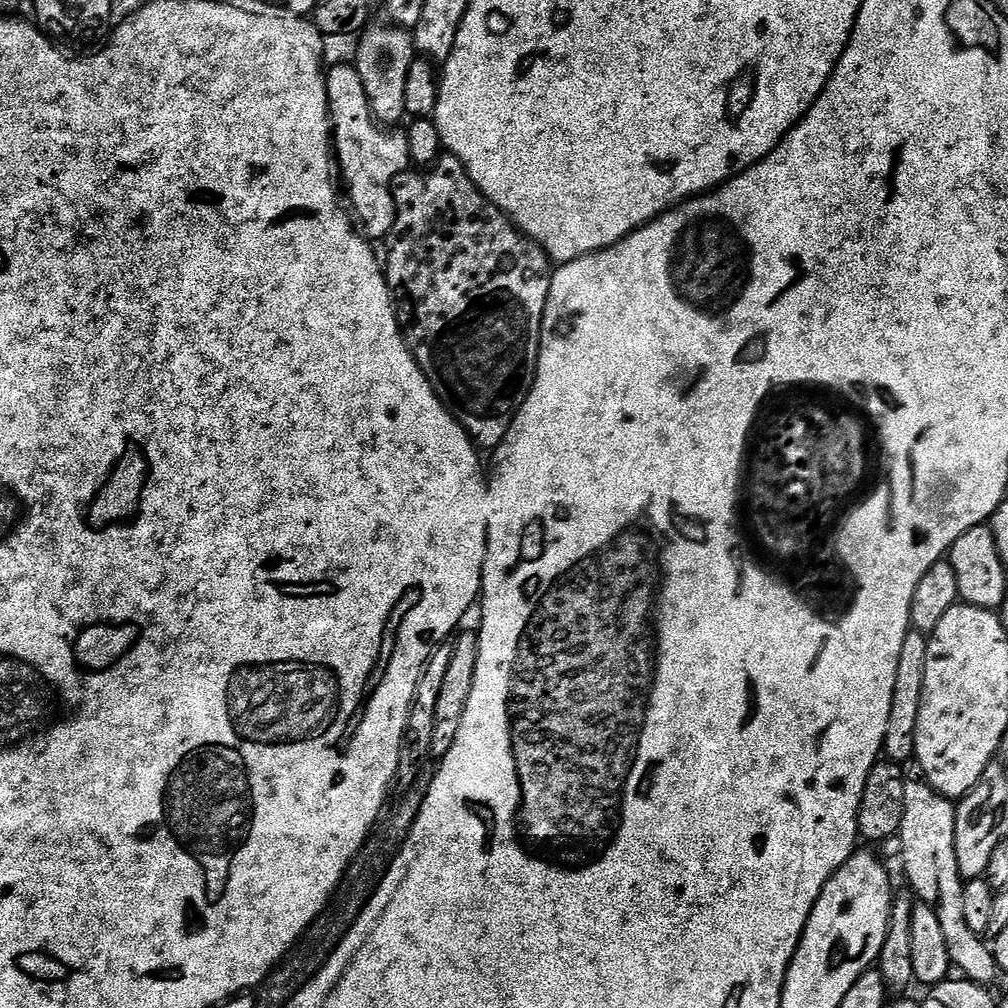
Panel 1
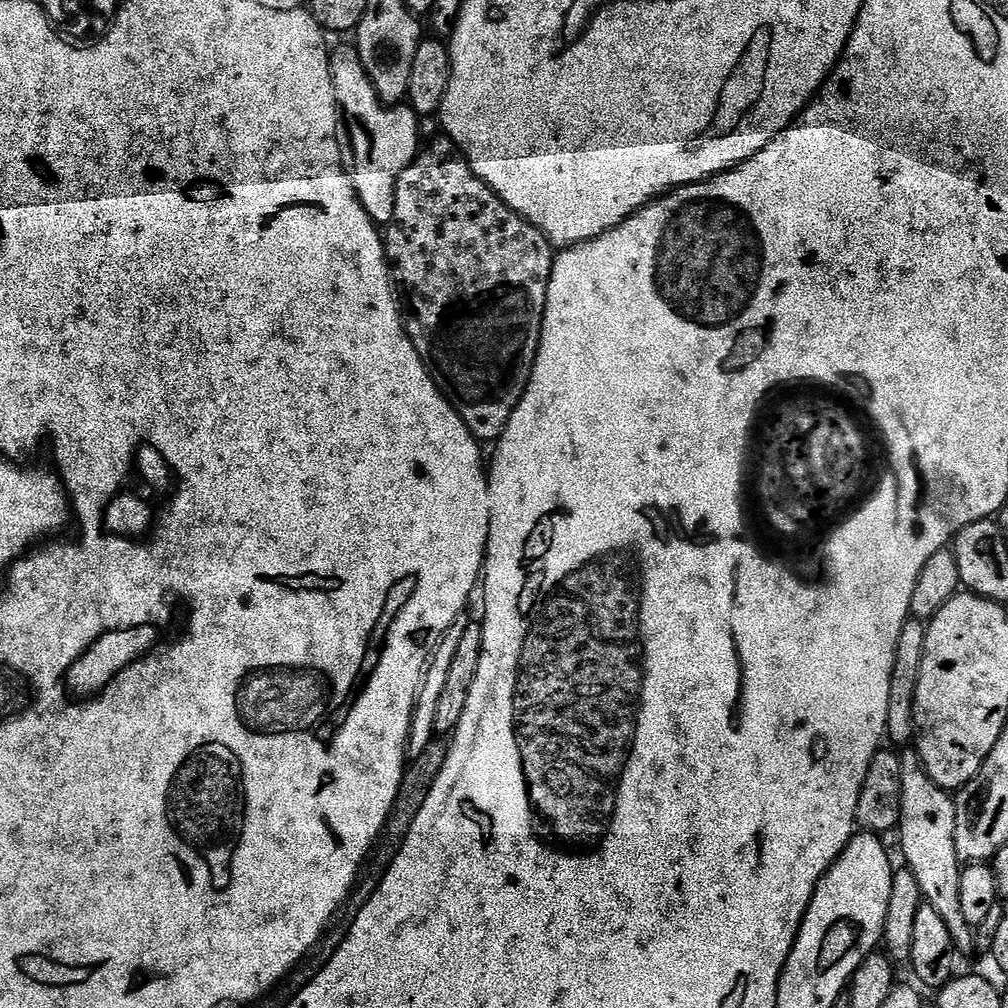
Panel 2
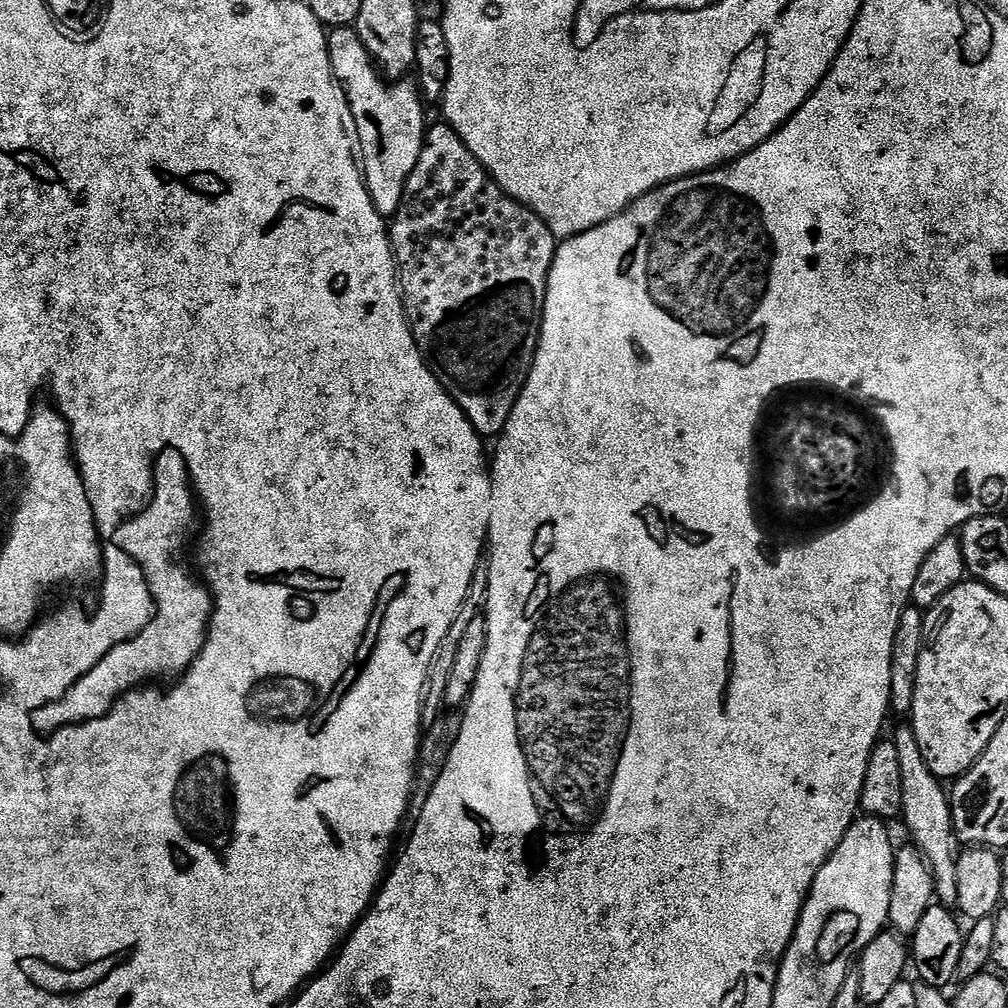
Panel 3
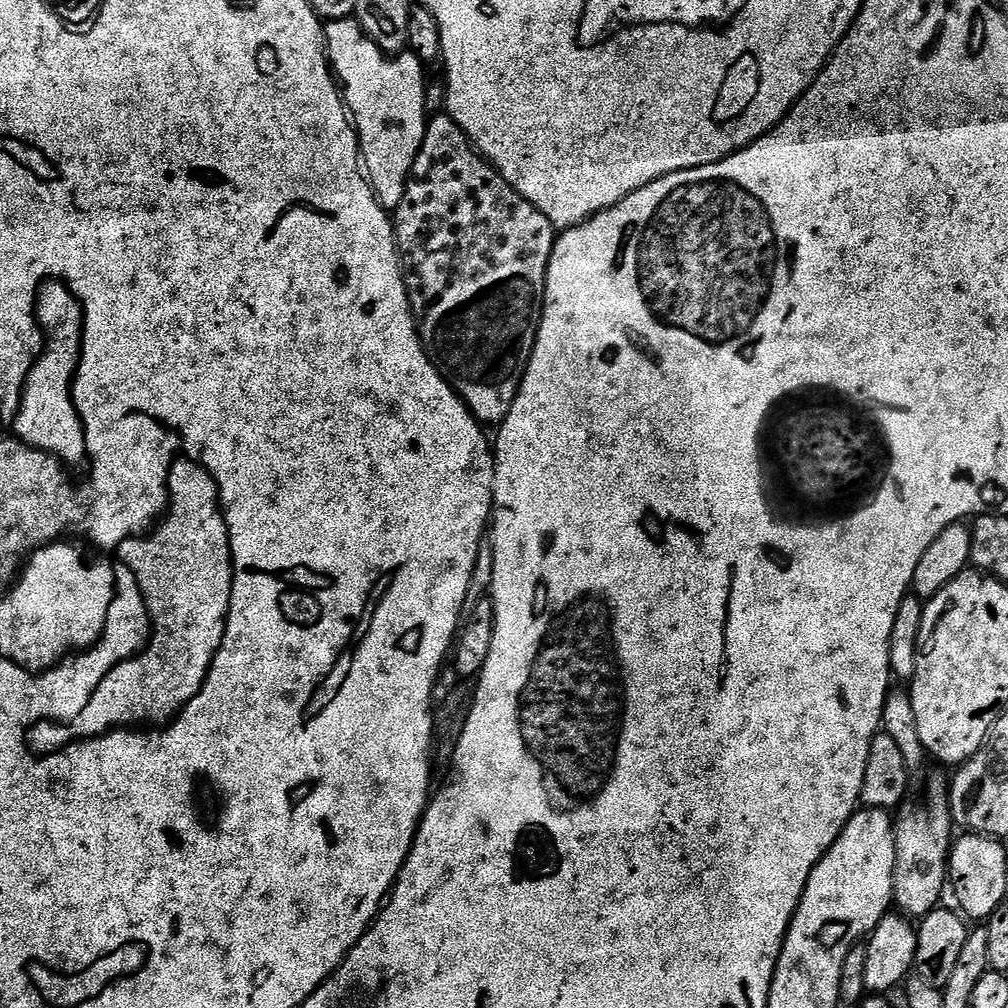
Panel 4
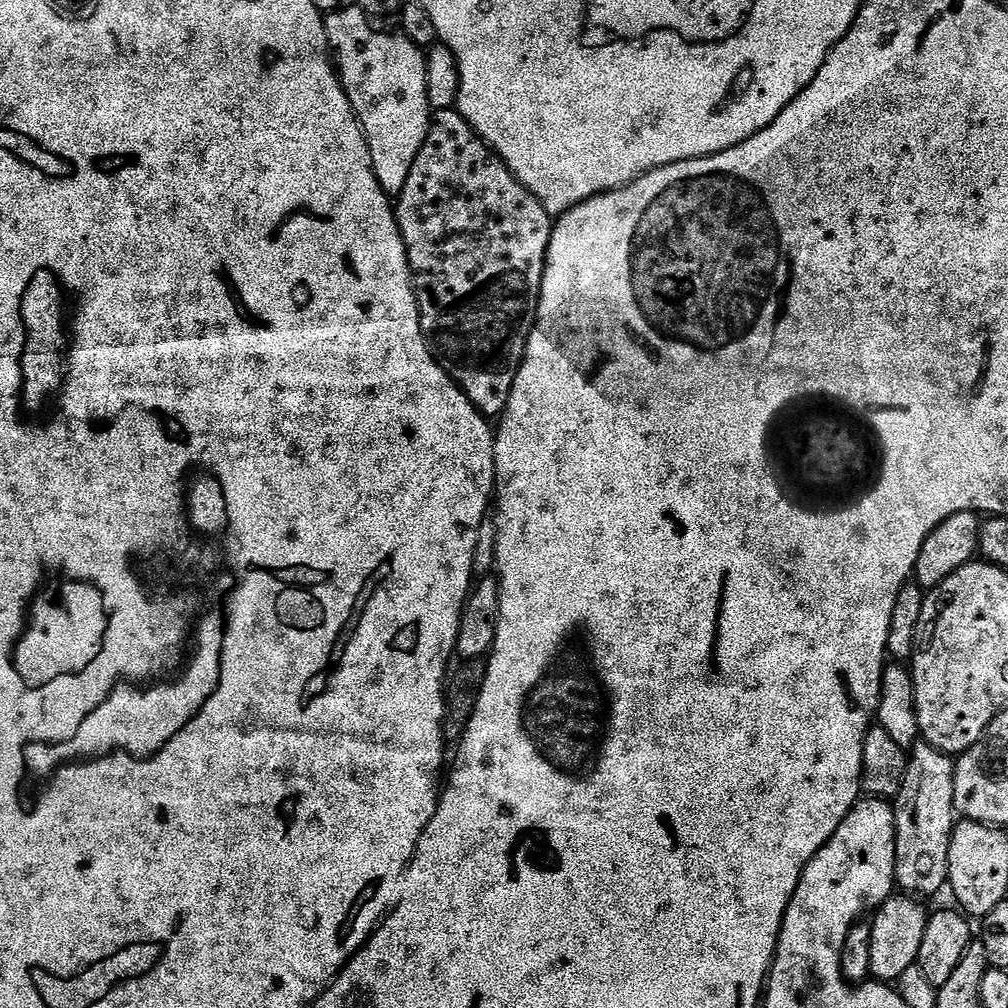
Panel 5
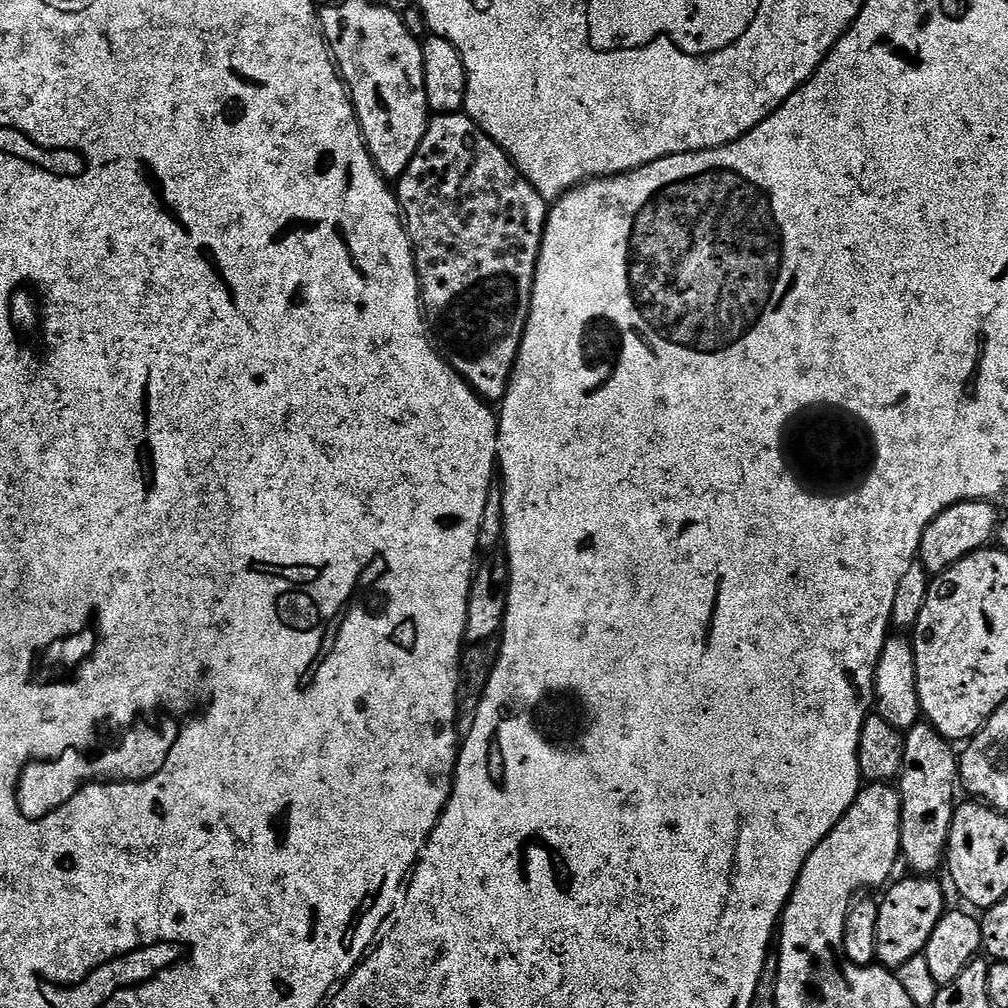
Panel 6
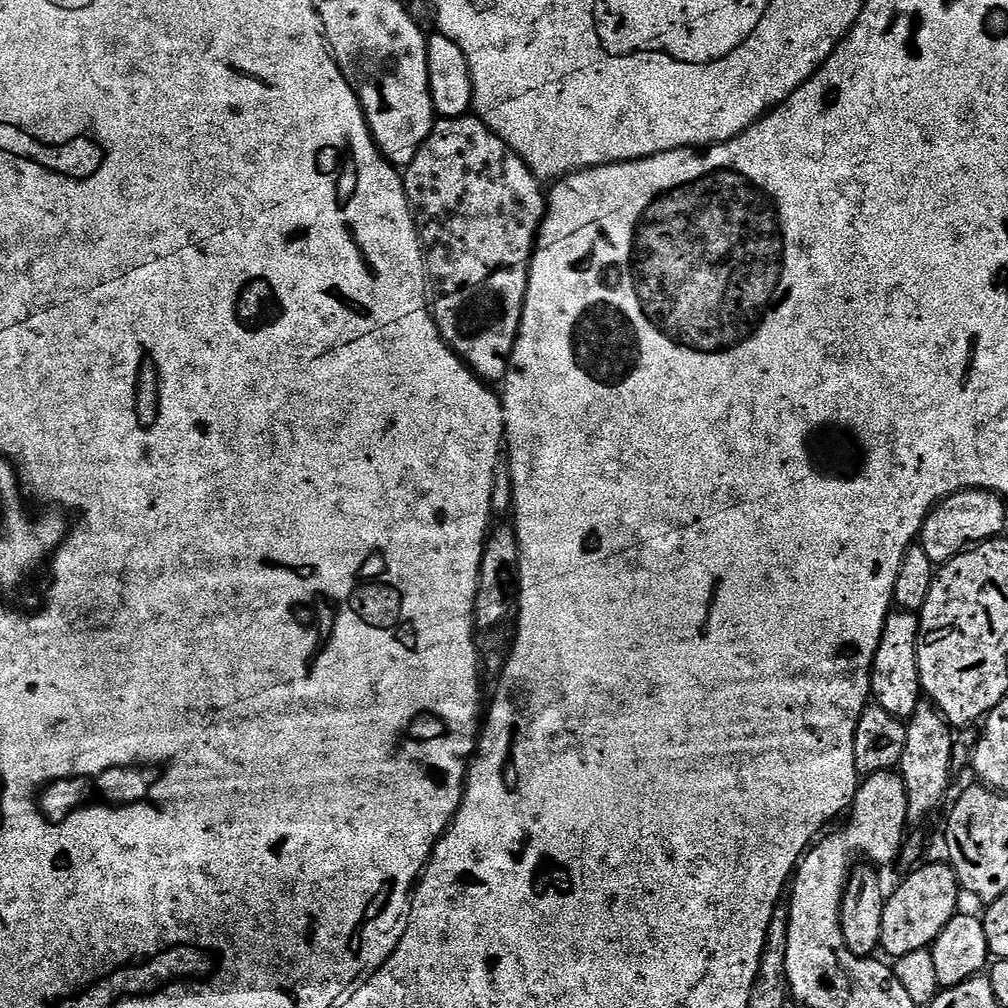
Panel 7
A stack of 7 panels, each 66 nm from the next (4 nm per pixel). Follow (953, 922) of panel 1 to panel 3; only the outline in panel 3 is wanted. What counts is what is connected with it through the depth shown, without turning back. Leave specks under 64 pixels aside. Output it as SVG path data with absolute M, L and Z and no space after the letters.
M904 726L894 735L898 746L898 763L902 765L902 821L912 835L911 843L927 861L935 879L936 897L945 907L955 907L958 896L956 829L952 827L952 806L945 785L926 766L922 750L918 750L918 738L911 727Z

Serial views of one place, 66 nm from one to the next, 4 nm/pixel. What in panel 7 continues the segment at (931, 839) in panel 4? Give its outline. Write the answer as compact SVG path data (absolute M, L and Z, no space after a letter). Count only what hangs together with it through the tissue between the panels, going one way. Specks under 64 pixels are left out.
M921 702L907 721L906 750L898 765L898 775L904 779L908 791L909 821L924 820L944 800L948 782L954 775L952 766L953 725L931 702Z

